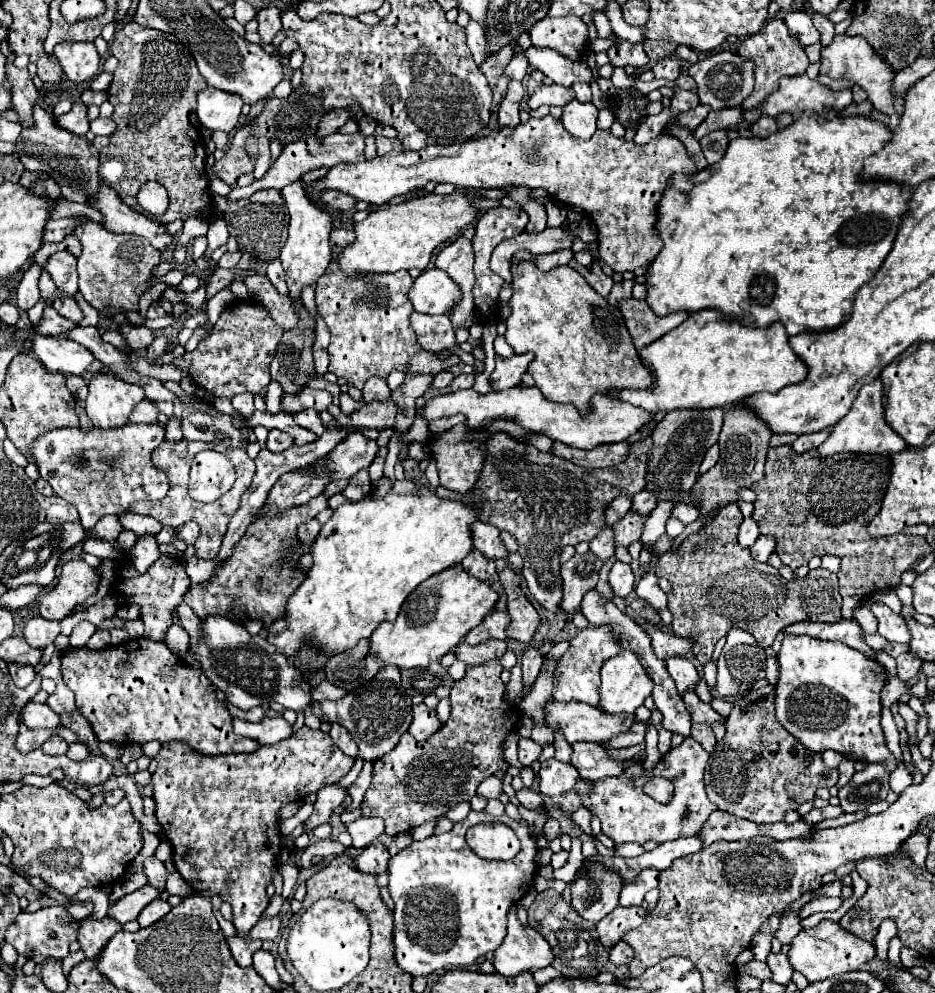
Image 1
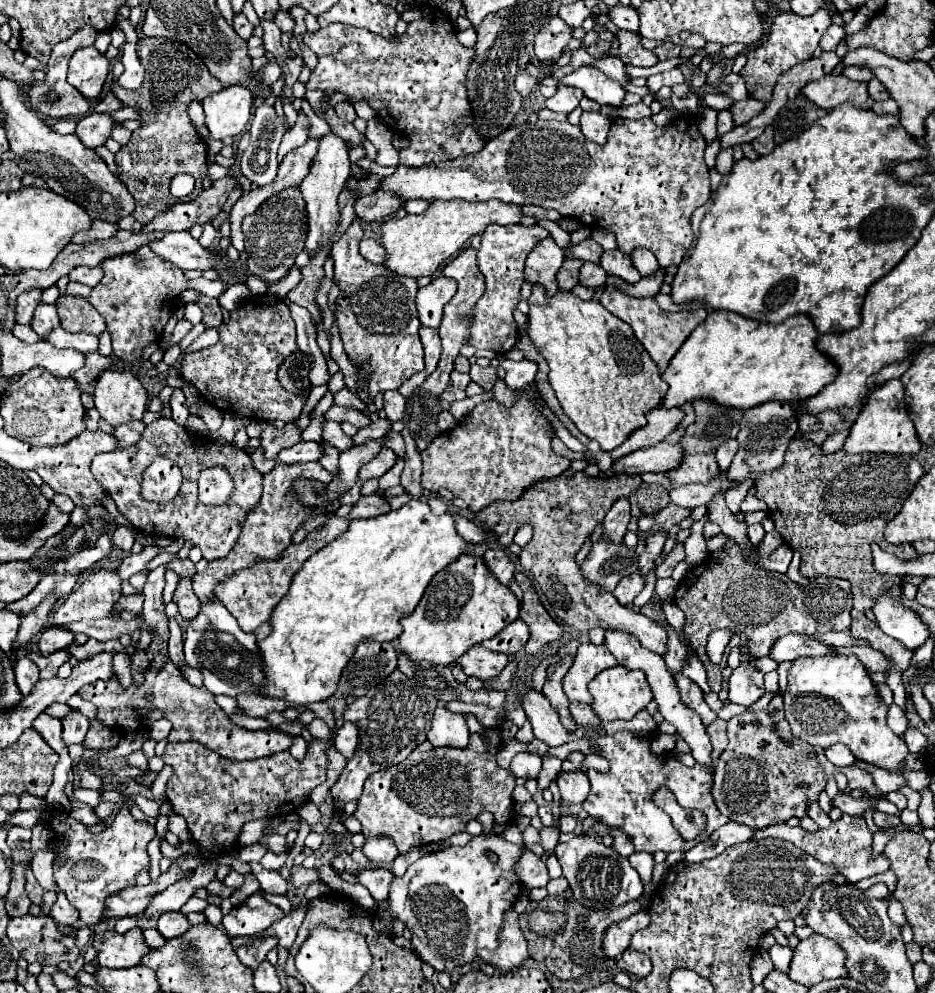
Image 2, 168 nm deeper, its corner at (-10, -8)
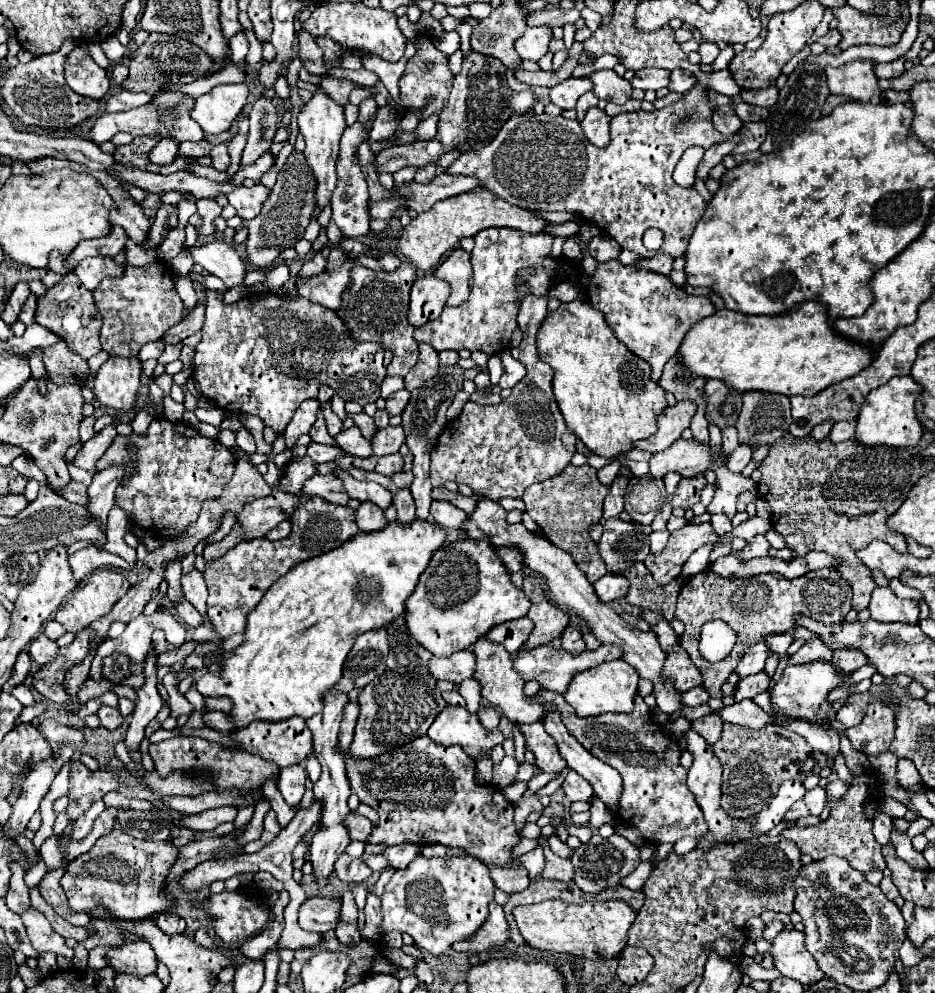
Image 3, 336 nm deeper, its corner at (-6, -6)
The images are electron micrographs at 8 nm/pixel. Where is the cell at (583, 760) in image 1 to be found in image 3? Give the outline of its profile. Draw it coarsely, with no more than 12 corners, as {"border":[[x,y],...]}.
{"border":[[542,722],[518,725],[540,771],[560,773],[566,761]]}

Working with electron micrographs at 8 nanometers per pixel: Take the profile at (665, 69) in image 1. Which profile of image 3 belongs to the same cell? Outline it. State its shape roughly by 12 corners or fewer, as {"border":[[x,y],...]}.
{"border":[[640,69],[630,85],[658,91],[668,85],[670,71]]}

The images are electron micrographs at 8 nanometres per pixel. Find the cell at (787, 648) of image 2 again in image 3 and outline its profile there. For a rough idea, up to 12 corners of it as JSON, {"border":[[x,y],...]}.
{"border":[[766,643],[752,645],[740,657],[734,673],[756,675],[766,663]]}

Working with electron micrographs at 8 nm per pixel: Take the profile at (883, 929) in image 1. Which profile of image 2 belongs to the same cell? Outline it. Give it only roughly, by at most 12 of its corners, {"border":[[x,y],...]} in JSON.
{"border":[[892,901],[888,915],[896,927],[906,925],[904,909]]}

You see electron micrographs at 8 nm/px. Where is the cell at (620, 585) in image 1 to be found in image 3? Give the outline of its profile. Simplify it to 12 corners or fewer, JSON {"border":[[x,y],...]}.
{"border":[[606,573],[594,583],[604,603],[624,599],[628,579]]}

